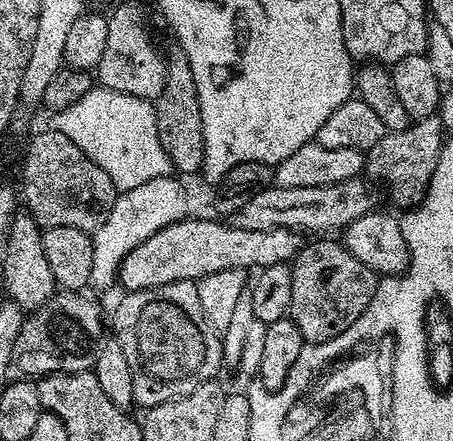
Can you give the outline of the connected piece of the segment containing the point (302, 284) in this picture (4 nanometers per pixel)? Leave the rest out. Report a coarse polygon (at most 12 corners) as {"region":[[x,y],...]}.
{"region":[[307,242],[291,264],[288,316],[310,345],[342,334],[376,299],[377,272],[322,273]]}

